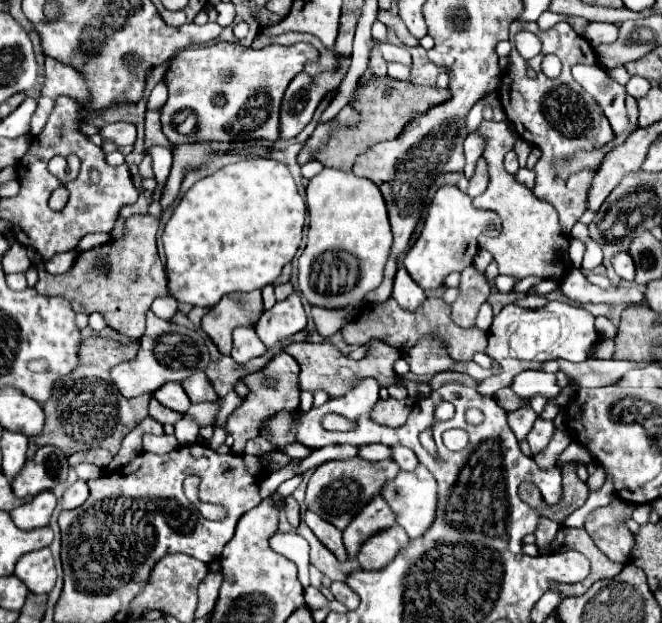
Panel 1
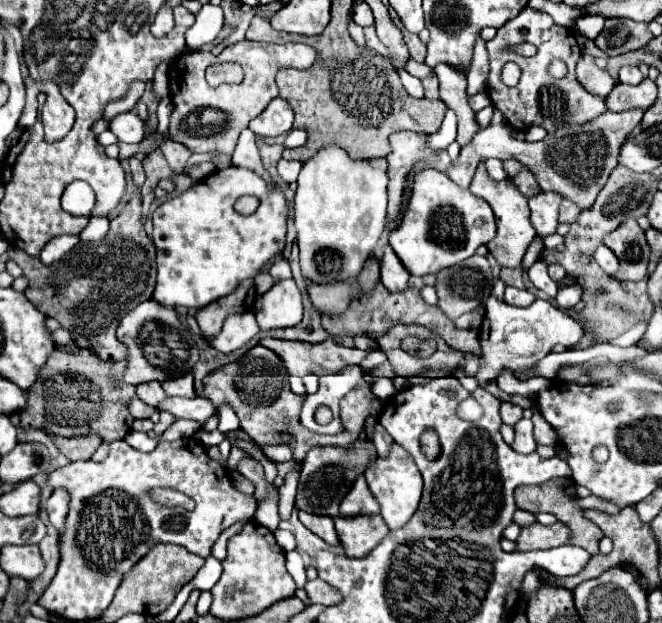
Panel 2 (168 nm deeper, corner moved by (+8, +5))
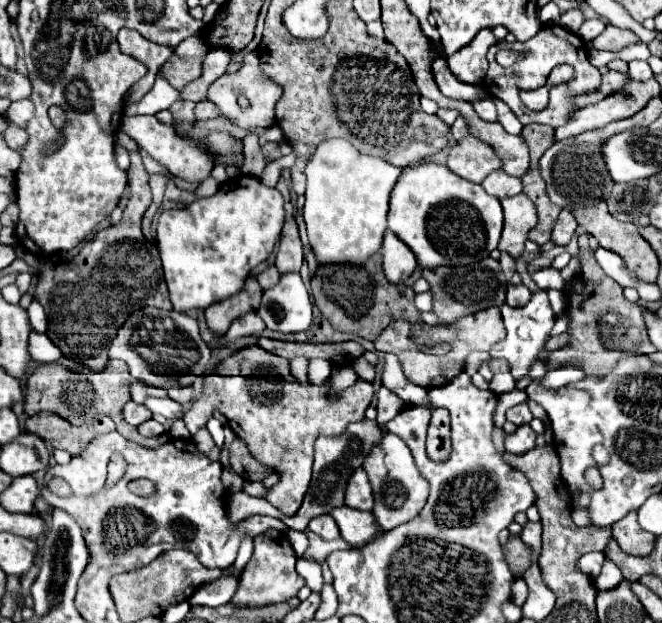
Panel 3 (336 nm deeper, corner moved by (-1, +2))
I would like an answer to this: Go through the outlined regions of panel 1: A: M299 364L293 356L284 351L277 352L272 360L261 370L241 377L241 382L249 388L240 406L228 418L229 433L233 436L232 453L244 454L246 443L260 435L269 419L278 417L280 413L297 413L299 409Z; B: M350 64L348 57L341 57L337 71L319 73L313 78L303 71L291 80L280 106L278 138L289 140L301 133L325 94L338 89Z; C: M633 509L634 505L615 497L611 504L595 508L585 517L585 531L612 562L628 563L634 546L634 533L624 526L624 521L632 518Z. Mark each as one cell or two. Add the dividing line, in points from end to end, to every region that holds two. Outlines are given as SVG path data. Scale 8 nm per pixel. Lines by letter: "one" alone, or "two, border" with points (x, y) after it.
A: one
B: one
C: one

